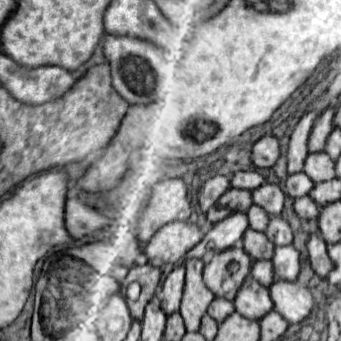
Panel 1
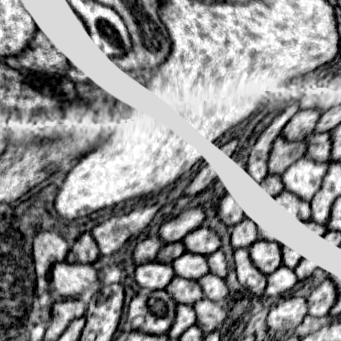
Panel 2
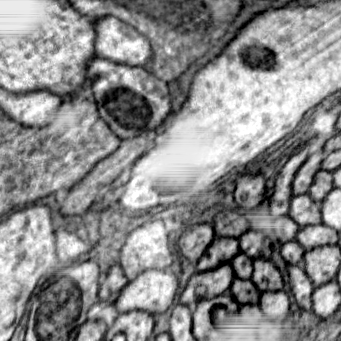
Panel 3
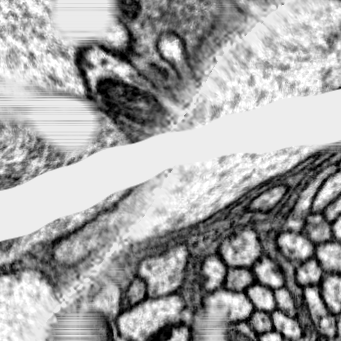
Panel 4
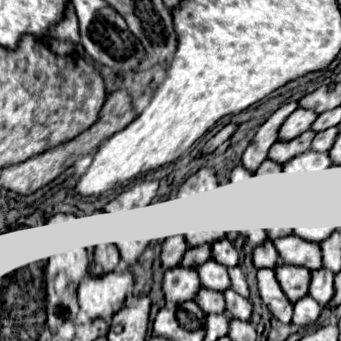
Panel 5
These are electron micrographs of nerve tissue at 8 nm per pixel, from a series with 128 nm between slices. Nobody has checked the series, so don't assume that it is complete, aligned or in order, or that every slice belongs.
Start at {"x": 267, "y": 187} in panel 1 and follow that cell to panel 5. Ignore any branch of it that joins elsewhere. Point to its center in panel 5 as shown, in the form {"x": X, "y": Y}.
{"x": 224, "y": 252}

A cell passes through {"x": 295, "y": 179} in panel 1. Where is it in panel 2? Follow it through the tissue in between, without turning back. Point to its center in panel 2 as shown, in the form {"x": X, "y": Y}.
{"x": 231, "y": 212}

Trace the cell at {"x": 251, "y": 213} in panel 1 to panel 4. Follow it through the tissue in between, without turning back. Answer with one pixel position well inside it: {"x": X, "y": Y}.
{"x": 262, "y": 299}

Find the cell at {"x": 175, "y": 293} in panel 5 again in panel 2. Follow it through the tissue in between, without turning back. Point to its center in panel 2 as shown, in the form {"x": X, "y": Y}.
{"x": 153, "y": 277}

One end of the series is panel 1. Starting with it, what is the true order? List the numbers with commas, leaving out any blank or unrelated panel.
1, 3, 4, 5, 2

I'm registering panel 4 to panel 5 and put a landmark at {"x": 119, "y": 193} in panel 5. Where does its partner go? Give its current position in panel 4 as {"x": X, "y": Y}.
{"x": 141, "y": 247}

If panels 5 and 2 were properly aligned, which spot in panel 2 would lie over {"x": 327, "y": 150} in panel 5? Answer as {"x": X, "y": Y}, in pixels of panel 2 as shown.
{"x": 337, "y": 161}

